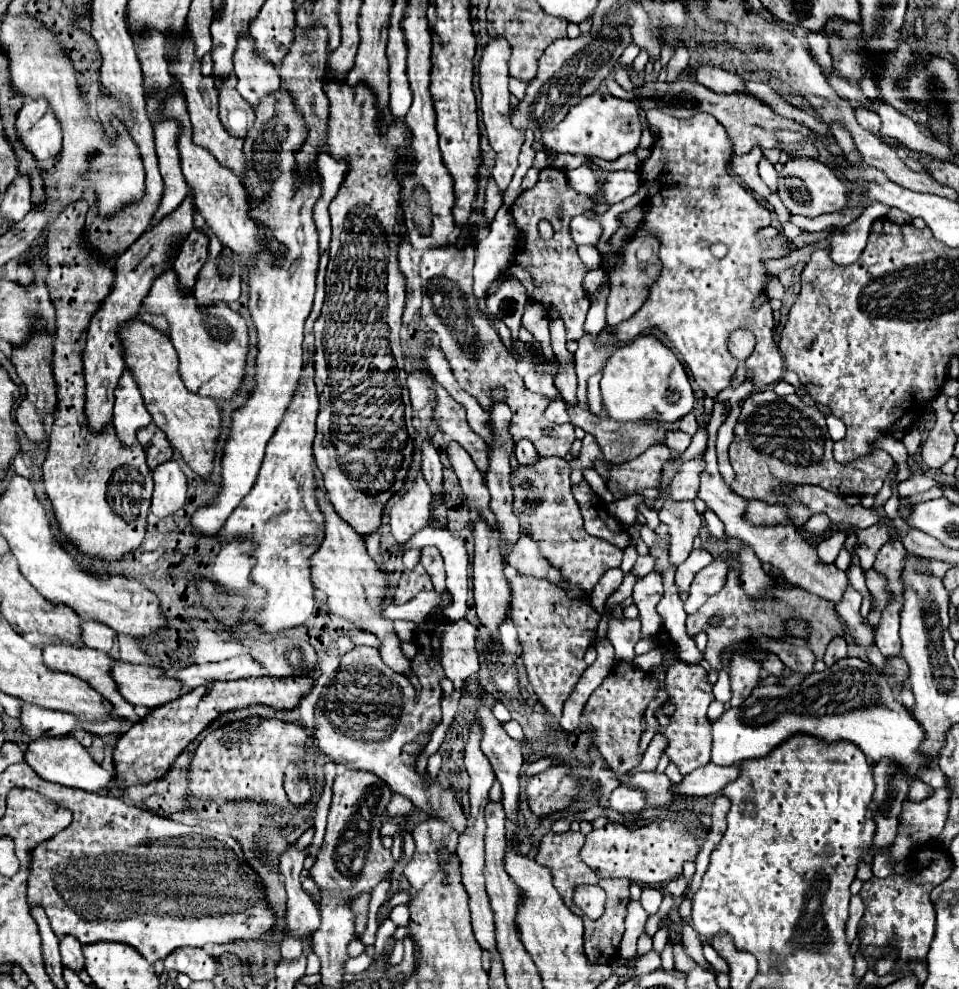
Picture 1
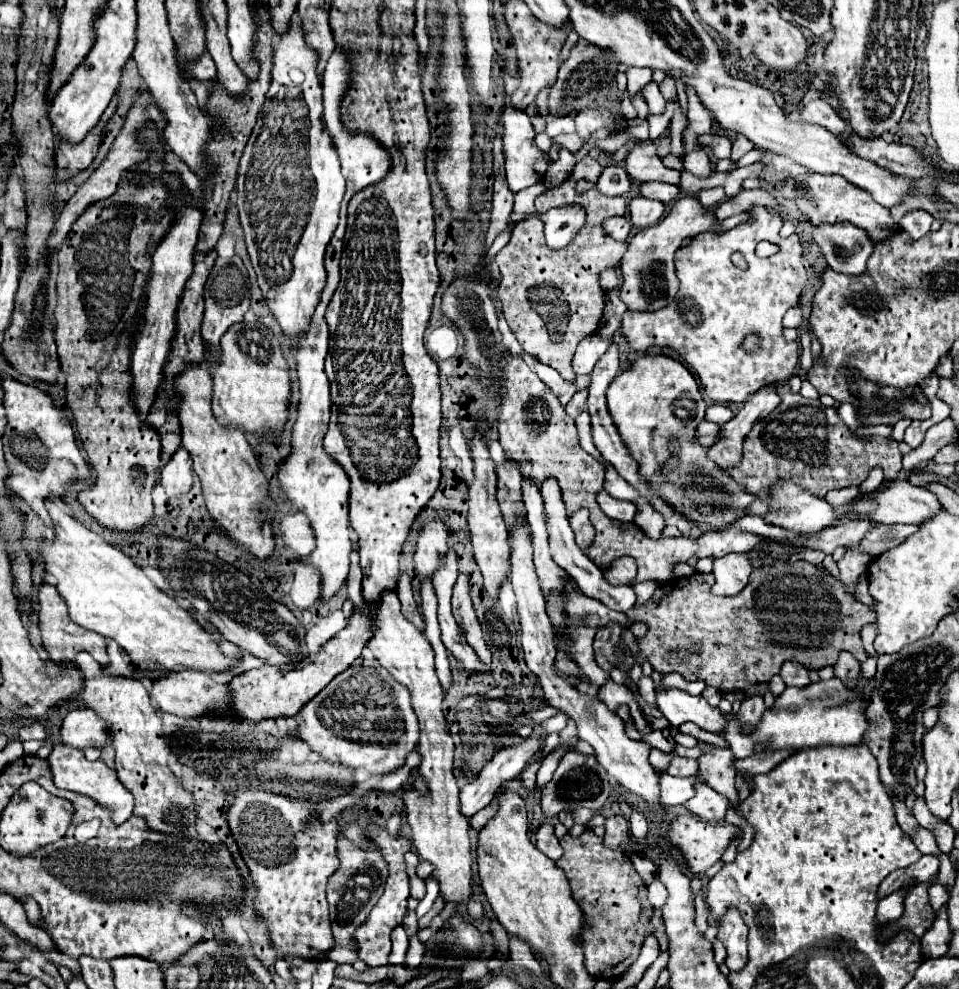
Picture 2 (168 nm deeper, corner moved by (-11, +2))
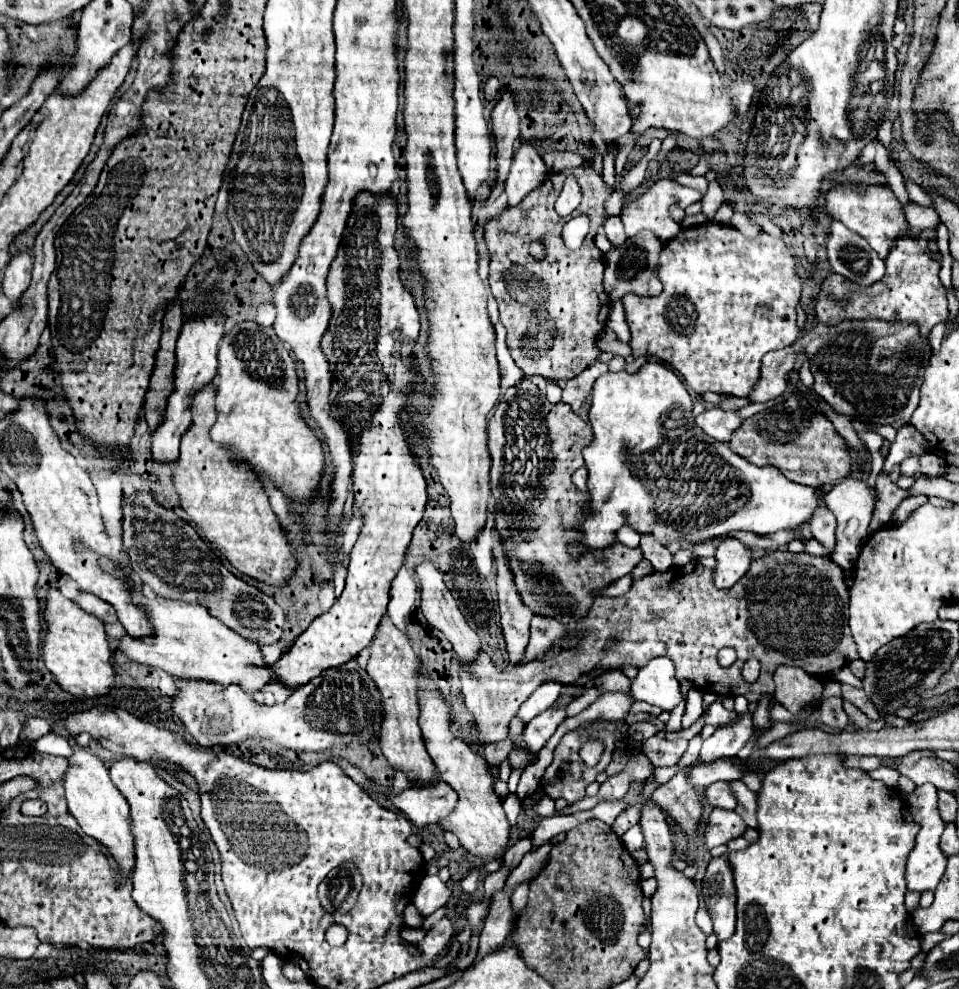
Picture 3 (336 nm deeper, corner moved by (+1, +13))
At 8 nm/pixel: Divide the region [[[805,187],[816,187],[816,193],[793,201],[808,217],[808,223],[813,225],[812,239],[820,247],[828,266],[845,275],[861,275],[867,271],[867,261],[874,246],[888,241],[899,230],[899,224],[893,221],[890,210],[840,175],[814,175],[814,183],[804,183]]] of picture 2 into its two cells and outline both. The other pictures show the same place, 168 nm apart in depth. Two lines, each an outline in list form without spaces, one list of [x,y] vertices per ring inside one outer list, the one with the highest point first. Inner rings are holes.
[[[836,174],[814,175],[814,183],[804,183],[804,187],[816,187],[814,195],[804,195],[793,201],[797,208],[810,220],[813,226],[823,223],[839,223],[846,221],[861,227],[870,236],[871,242],[878,245],[881,241],[888,241],[889,237],[899,230],[899,224],[893,221],[890,210],[874,201],[868,192],[855,187],[850,181]]]
[[[842,221],[839,223],[823,223],[821,226],[812,227],[812,239],[820,247],[828,266],[838,273],[845,275],[861,275],[867,271],[867,261],[873,253],[875,243],[871,242],[870,236],[861,227]]]

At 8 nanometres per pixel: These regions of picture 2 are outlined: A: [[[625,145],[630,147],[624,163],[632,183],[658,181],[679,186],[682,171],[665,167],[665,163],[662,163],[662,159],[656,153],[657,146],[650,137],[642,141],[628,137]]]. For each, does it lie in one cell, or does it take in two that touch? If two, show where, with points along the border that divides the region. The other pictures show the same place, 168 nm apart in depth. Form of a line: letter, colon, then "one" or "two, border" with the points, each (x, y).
A: one

